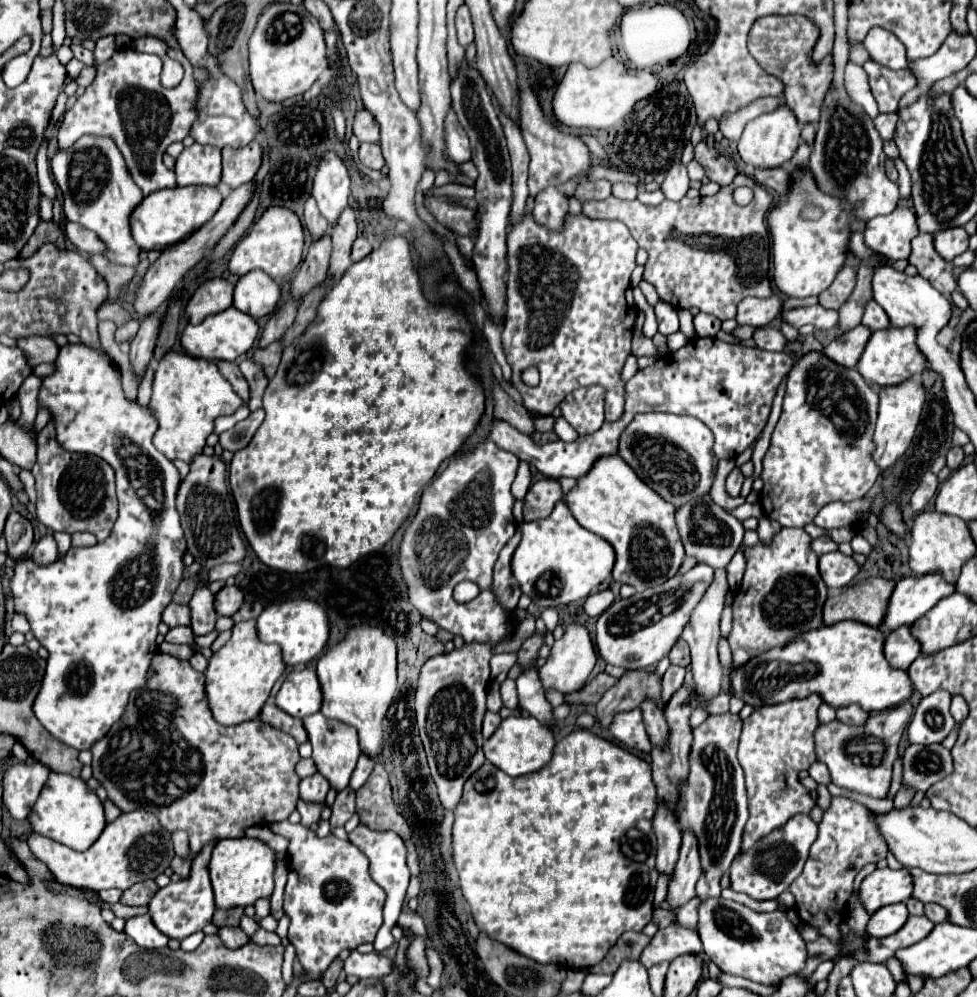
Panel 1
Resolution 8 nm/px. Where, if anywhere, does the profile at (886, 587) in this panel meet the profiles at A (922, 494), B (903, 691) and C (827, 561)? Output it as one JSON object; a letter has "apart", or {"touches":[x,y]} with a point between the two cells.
{"A":"apart","B":{"touches":[851,620]},"C":{"touches":[845,586]}}

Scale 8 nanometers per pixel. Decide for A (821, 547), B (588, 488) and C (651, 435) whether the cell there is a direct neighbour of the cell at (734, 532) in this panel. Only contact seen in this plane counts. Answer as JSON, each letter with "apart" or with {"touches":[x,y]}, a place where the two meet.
{"A":"apart","B":{"touches":[679,533]},"C":{"touches":[692,499]}}

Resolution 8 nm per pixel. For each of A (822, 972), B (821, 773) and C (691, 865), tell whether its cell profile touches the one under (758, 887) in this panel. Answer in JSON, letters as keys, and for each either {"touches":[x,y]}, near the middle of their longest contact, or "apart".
{"A":"apart","B":"apart","C":"apart"}

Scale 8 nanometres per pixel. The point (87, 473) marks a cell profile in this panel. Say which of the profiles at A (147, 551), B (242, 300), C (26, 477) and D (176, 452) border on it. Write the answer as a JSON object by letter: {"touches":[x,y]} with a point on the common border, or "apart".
{"A":{"touches":[98,457]},"B":"apart","C":{"touches":[35,487]},"D":"apart"}

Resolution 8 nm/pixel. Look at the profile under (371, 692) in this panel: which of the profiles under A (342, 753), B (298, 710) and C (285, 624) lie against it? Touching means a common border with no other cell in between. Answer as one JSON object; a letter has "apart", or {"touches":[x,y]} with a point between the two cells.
{"A":{"touches":[344,723]},"B":{"touches":[319,686]},"C":{"touches":[319,655]}}

